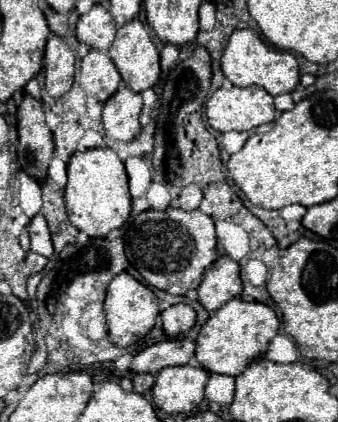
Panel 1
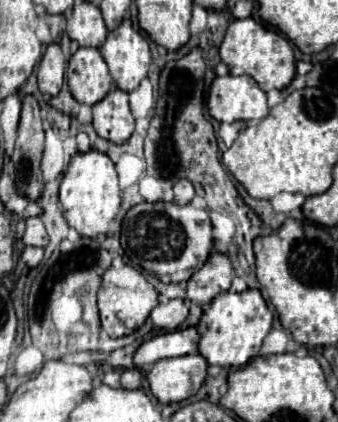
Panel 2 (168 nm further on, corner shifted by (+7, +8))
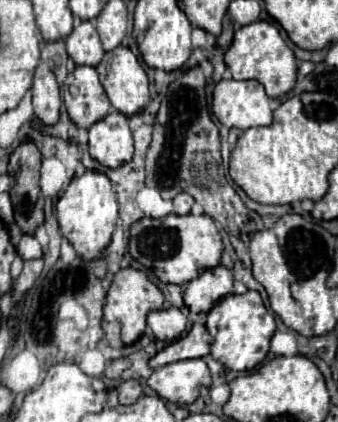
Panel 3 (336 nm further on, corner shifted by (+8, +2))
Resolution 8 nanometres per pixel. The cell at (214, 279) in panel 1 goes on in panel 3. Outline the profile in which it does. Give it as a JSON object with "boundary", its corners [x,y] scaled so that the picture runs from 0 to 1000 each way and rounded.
{"boundary":[[[669,630],[609,640],[544,682],[544,720],[562,739],[621,739],[621,730],[663,701],[686,697],[692,654]]]}

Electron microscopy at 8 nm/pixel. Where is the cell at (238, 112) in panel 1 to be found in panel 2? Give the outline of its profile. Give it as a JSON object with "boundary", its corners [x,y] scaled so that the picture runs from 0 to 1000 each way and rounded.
{"boundary":[[[743,180],[636,185],[612,223],[612,261],[648,289],[772,284],[796,270],[790,227]]]}

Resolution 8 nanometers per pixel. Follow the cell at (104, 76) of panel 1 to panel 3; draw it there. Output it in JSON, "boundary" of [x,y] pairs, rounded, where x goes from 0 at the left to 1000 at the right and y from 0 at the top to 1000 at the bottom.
{"boundary":[[[231,156],[201,175],[183,204],[183,232],[207,284],[231,303],[272,299],[272,289],[290,289],[331,261],[325,237],[296,204],[290,171],[272,156]]]}

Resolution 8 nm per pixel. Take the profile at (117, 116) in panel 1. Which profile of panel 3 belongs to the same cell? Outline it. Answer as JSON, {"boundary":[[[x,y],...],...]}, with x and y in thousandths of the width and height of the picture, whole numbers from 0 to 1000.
{"boundary":[[[331,261],[308,284],[266,299],[266,370],[314,398],[349,398],[391,379],[396,341],[379,280]]]}

